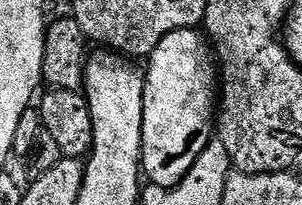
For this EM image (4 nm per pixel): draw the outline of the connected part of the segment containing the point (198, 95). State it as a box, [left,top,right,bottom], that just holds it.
[140,29,218,187]

